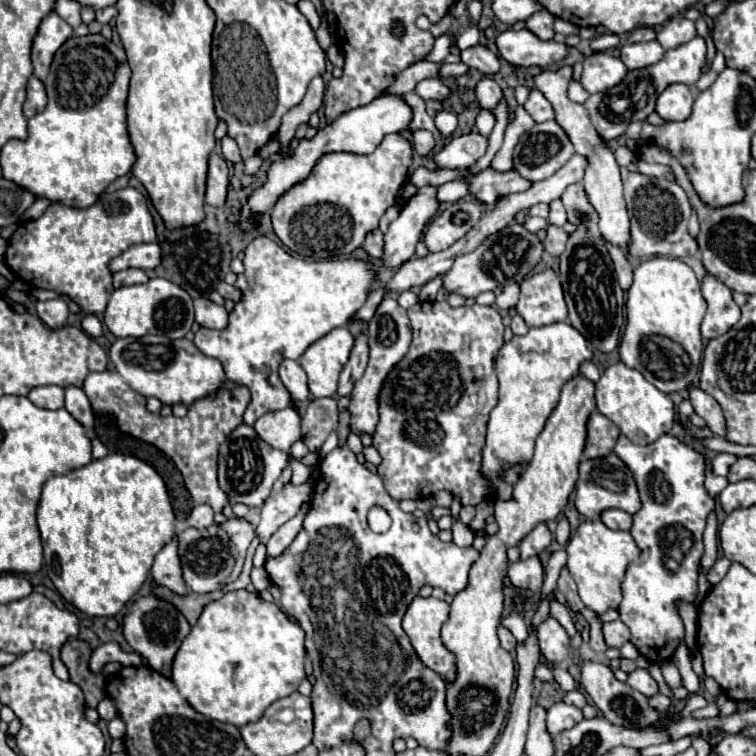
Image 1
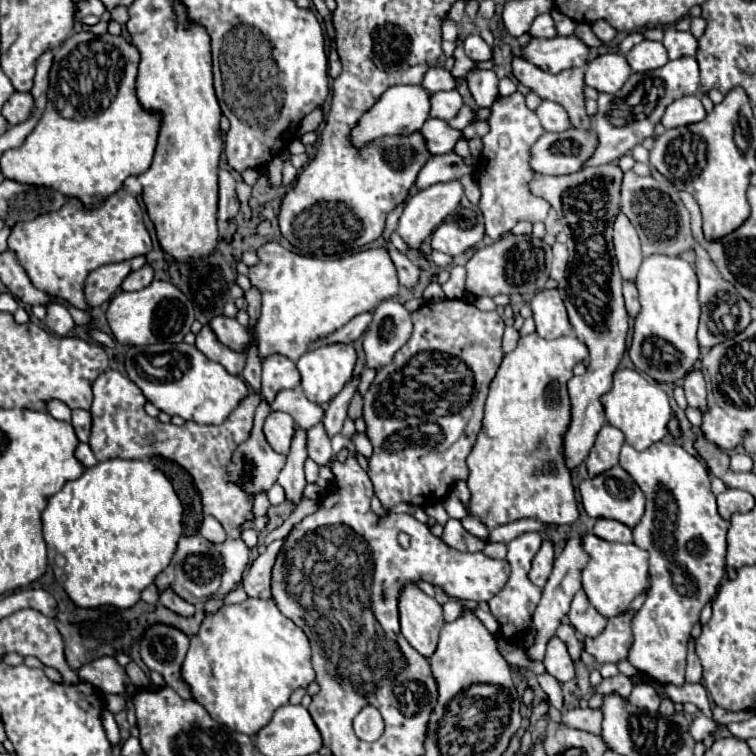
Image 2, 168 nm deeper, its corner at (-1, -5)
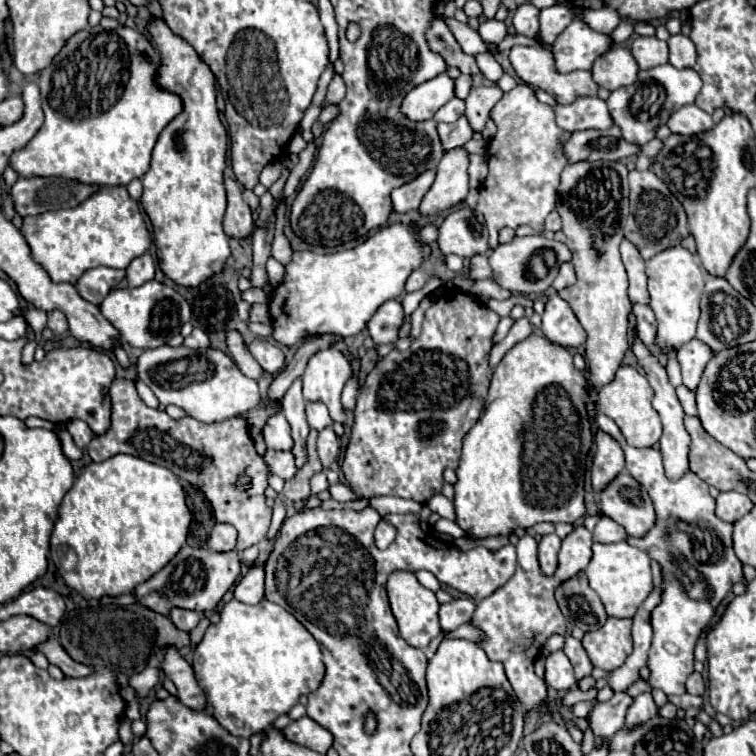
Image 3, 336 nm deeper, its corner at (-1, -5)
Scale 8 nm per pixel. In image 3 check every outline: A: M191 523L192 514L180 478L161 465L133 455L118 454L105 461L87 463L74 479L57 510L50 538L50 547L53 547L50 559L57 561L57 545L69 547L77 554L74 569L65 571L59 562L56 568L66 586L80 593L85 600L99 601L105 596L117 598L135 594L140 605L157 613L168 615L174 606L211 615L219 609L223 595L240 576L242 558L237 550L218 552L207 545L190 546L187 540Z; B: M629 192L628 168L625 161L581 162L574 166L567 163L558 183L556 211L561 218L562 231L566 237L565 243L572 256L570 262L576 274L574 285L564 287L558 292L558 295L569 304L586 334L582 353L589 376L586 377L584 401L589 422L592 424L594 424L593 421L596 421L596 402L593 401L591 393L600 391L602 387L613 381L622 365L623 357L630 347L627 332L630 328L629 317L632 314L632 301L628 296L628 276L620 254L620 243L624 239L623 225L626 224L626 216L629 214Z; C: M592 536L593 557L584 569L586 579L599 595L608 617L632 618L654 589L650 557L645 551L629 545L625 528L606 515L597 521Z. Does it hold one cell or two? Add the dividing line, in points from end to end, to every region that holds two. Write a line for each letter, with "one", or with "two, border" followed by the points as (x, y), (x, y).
A: two, border (187, 543), (159, 570), (142, 582), (133, 591), (134, 593)
B: one
C: two, border (626, 540), (607, 543), (593, 542)

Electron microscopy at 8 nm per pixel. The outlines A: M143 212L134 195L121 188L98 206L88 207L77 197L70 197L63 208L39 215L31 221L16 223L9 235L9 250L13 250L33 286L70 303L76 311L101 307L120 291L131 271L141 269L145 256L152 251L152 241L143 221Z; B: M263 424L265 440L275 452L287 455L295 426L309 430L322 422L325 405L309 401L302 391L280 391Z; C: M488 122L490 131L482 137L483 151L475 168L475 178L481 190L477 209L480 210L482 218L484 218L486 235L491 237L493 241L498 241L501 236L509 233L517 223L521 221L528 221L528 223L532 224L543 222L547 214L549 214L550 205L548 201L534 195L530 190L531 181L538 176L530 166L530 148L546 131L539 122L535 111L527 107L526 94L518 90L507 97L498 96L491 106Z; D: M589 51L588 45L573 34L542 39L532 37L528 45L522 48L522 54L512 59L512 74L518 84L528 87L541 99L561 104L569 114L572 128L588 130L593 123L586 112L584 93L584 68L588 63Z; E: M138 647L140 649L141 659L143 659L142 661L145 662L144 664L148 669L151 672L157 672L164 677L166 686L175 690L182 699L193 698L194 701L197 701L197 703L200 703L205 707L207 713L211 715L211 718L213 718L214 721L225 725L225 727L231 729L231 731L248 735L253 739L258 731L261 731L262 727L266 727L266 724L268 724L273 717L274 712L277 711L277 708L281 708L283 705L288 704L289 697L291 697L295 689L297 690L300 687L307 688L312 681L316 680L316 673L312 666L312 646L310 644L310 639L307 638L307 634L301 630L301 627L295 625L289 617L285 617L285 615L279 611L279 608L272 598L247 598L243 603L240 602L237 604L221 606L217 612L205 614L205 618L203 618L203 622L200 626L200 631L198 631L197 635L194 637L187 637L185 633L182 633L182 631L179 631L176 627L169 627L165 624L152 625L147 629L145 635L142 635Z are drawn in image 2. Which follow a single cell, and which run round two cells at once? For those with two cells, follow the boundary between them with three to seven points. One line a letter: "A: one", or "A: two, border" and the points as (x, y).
A: two, border (144, 256), (137, 255), (95, 268), (83, 284), (84, 299), (90, 309)
B: two, border (272, 410), (283, 410), (292, 418), (296, 425)
C: one
D: two, border (521, 55), (548, 72), (556, 73), (575, 66), (583, 68)
E: two, border (190, 637), (189, 646), (181, 666), (181, 677), (187, 683), (192, 697)

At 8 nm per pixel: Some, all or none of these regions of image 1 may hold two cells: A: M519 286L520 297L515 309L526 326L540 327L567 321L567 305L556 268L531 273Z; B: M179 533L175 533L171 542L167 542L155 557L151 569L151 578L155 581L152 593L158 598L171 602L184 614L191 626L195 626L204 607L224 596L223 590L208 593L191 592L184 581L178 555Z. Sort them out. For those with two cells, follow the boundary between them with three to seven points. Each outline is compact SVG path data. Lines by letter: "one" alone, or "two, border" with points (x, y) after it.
A: one
B: two, border (154, 584), (163, 585), (173, 592), (182, 595), (190, 592)

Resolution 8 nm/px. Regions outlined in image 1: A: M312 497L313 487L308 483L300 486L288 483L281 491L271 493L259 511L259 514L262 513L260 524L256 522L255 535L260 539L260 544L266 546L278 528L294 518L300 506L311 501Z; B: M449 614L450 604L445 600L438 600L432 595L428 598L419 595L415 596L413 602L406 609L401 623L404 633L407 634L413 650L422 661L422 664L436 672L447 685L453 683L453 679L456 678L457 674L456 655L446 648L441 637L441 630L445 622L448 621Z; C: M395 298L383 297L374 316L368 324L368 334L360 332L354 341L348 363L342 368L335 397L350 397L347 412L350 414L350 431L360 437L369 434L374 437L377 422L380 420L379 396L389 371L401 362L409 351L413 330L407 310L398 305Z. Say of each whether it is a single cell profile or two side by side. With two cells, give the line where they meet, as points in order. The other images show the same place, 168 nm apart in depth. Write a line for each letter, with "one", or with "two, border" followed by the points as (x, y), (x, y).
A: one
B: one
C: two, border (367, 334), (368, 360), (366, 367), (363, 374), (354, 383), (349, 395)

